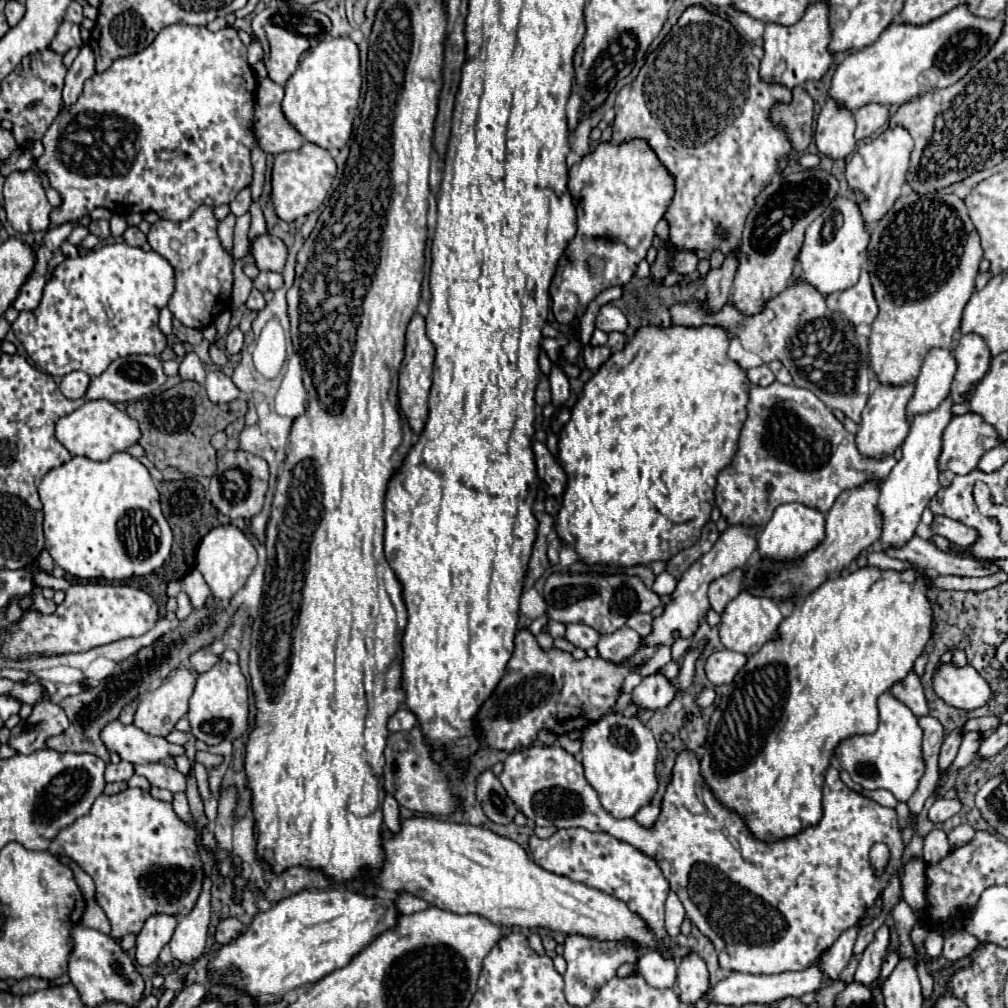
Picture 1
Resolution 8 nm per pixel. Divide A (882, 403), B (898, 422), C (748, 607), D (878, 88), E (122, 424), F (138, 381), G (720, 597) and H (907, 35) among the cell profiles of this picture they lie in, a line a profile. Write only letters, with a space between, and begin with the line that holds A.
A B
C
D H
E
F
G

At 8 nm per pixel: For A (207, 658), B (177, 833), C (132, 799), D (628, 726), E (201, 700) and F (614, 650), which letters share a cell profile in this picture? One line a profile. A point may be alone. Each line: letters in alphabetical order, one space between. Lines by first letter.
A
B C
D
E
F

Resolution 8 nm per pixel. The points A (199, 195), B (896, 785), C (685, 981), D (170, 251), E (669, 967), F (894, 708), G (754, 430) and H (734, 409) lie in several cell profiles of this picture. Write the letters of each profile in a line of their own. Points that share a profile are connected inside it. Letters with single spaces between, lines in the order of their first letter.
A
B F
C
D
E
G
H

